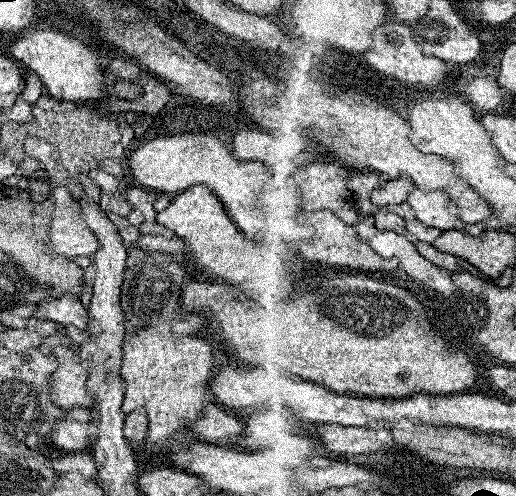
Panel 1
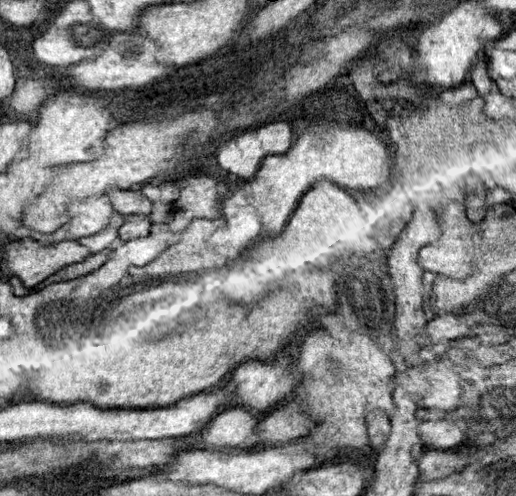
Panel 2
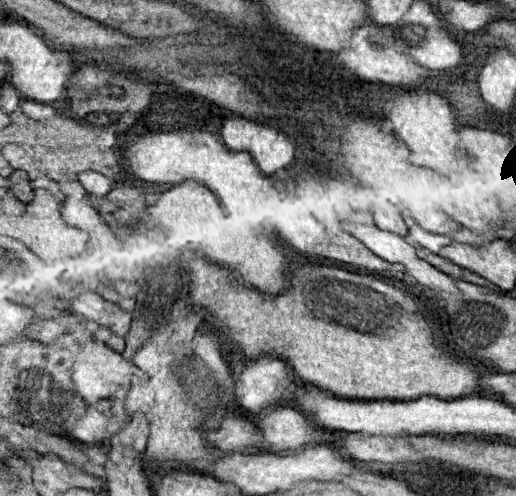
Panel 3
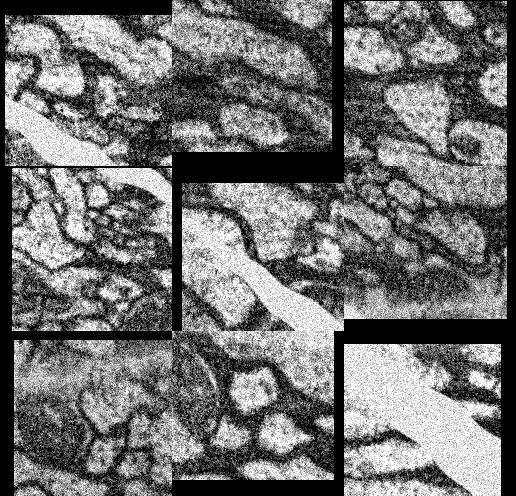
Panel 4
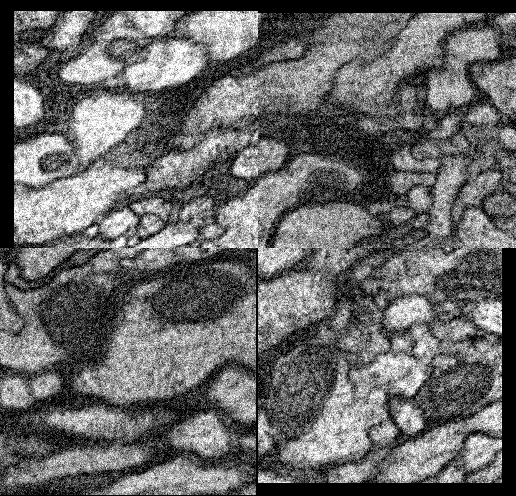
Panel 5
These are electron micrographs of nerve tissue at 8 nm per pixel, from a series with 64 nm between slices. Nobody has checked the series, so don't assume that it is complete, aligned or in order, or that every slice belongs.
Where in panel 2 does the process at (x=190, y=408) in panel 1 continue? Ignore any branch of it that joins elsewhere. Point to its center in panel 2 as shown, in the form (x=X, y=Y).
(x=339, y=383)

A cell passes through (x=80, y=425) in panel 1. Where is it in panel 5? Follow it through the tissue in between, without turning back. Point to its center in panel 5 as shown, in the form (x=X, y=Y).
(x=402, y=412)

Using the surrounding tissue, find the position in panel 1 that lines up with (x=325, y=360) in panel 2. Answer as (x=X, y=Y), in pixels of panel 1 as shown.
(x=187, y=367)

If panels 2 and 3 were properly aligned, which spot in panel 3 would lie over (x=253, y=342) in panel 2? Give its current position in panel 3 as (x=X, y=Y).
(x=266, y=335)

